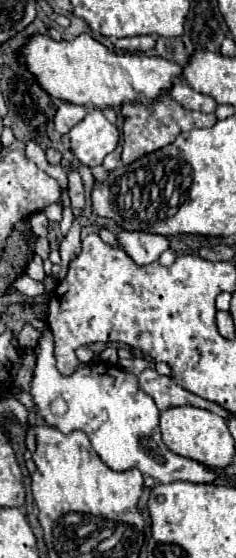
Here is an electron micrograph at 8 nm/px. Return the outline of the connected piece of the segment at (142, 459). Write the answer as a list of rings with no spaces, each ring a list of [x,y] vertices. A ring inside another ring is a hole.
[[[48,328],[42,332],[34,352],[36,352],[36,366],[30,396],[34,400],[38,416],[44,418],[44,422],[48,422],[50,426],[60,428],[64,434],[70,434],[72,430],[86,432],[96,454],[108,468],[118,472],[140,468],[142,474],[152,476],[158,482],[186,480],[186,482],[210,484],[218,476],[218,472],[206,468],[204,464],[178,456],[164,446],[158,428],[160,410],[156,408],[154,400],[138,386],[138,376],[124,372],[116,364],[90,362],[78,368],[72,376],[64,378],[56,368],[54,341]],[[58,396],[62,396],[68,402],[68,412],[60,418],[54,412],[50,412],[50,402]]]

